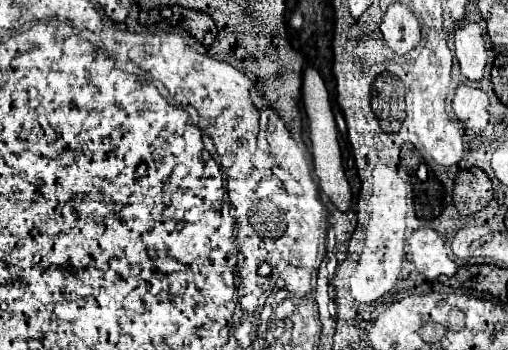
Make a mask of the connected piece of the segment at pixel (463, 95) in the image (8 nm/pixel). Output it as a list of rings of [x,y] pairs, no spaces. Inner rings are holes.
[[[460,85],[456,89],[452,109],[456,117],[476,133],[488,123],[488,95],[482,89]]]

